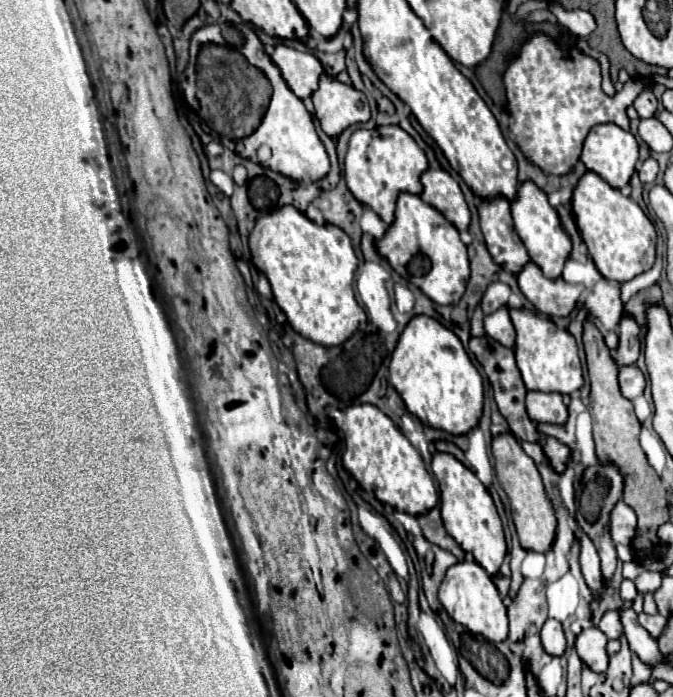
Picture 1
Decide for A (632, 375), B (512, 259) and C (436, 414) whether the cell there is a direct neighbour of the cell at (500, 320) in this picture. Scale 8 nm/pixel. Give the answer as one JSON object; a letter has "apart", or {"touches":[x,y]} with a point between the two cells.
{"A":"apart","B":"apart","C":"apart"}

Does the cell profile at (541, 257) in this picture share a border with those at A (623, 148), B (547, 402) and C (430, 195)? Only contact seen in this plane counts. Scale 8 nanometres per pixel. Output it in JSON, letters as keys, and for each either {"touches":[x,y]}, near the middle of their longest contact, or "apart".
{"A":"apart","B":"apart","C":"apart"}

